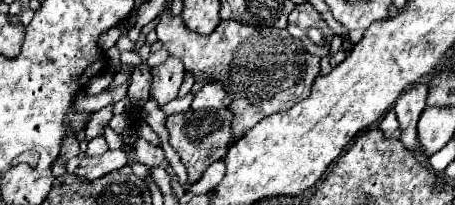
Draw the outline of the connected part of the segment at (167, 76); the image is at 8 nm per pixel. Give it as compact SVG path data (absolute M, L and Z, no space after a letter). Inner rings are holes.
M169 57L163 65L151 67L153 83L151 83L151 97L157 101L159 107L173 101L184 80L185 68L179 57Z

